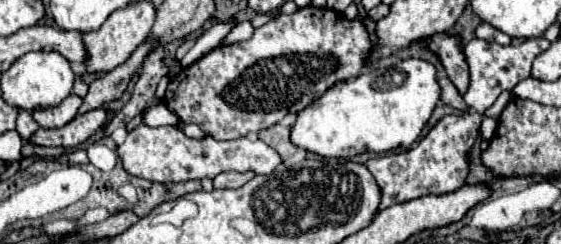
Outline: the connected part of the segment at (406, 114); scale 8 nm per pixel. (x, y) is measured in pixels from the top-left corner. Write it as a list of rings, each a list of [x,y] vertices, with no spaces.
[[[410,58],[398,62],[392,68],[372,66],[364,70],[364,74],[350,78],[348,82],[340,82],[332,90],[326,90],[316,102],[300,110],[290,130],[290,142],[302,150],[314,152],[324,158],[352,158],[364,152],[382,154],[390,150],[408,148],[420,136],[438,100],[440,100],[440,88],[436,82],[436,68],[430,62]]]

